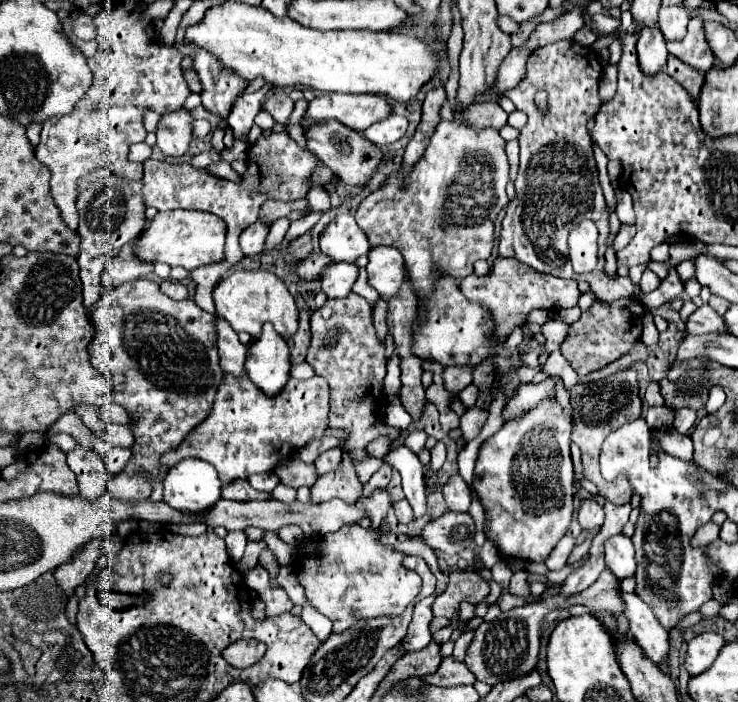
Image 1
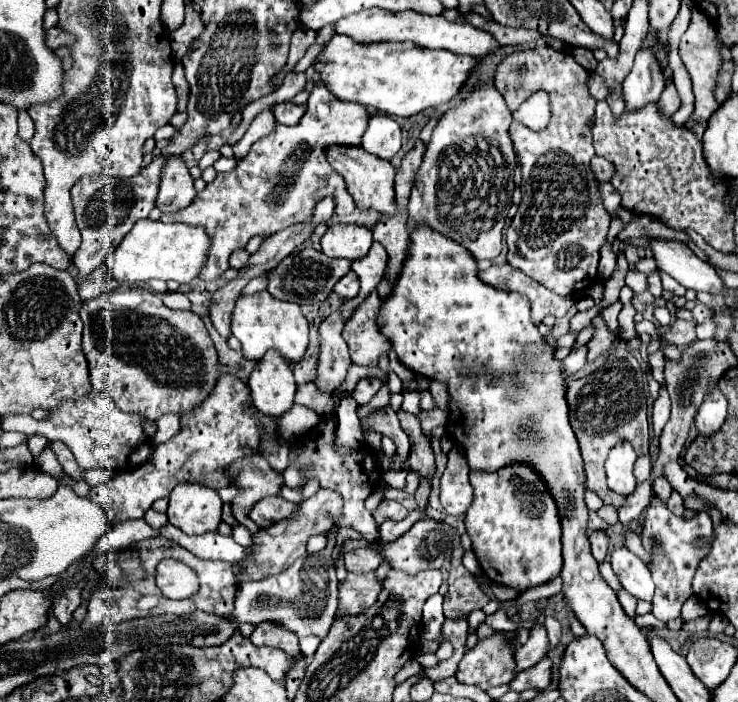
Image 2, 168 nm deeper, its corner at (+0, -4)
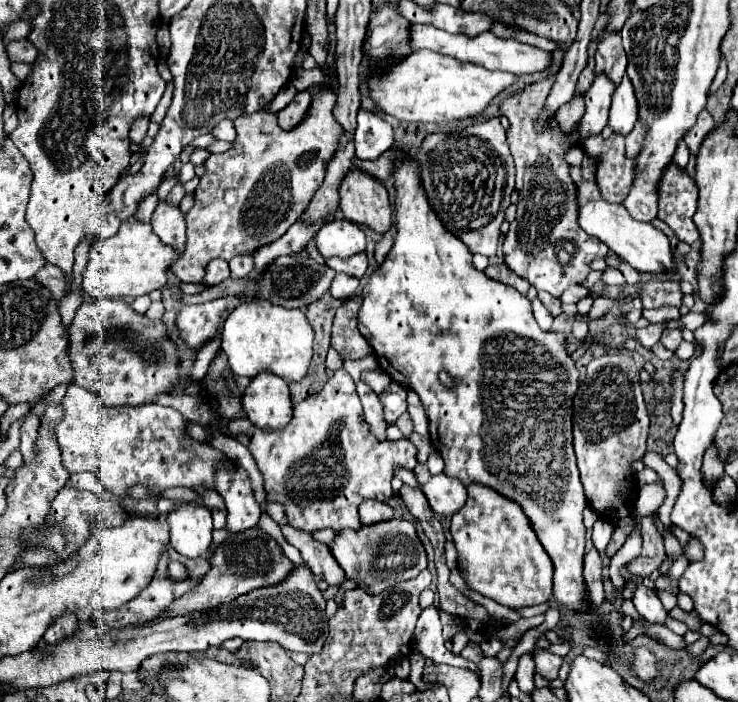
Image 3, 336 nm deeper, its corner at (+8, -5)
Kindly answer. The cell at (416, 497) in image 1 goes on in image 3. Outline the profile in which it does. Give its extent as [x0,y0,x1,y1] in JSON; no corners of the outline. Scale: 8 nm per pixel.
[357,382,385,438]

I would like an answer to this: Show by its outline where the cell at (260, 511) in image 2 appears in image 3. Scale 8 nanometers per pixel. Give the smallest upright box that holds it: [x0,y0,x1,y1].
[281,524,345,586]

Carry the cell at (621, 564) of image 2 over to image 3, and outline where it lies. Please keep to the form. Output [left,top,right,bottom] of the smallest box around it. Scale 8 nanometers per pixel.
[633,586,667,626]

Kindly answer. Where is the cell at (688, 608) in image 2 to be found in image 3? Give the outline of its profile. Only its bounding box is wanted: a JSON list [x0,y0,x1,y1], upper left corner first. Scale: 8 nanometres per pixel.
[642,578,677,612]

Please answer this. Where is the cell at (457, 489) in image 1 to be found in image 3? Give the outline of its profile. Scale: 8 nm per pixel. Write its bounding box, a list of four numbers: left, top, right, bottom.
[419,472,467,516]

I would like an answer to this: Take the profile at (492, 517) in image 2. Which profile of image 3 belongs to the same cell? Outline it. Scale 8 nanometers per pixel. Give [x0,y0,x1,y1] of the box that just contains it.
[451,486,553,608]

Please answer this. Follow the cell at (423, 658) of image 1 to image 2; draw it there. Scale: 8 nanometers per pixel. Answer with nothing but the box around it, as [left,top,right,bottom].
[423,645,465,681]

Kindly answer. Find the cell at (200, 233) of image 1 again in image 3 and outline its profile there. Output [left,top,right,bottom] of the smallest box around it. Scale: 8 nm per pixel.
[81,215,175,298]

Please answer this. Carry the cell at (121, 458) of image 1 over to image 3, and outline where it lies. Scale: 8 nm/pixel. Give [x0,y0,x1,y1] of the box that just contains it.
[69,474,111,500]

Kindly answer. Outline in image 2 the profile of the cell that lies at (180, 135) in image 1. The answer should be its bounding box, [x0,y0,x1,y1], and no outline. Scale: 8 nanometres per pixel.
[157,155,195,213]

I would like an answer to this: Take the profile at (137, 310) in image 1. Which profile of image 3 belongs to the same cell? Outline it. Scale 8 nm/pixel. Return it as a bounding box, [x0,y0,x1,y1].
[69,300,177,406]

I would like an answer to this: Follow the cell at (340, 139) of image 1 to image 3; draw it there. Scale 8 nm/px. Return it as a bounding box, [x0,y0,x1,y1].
[341,170,393,234]

